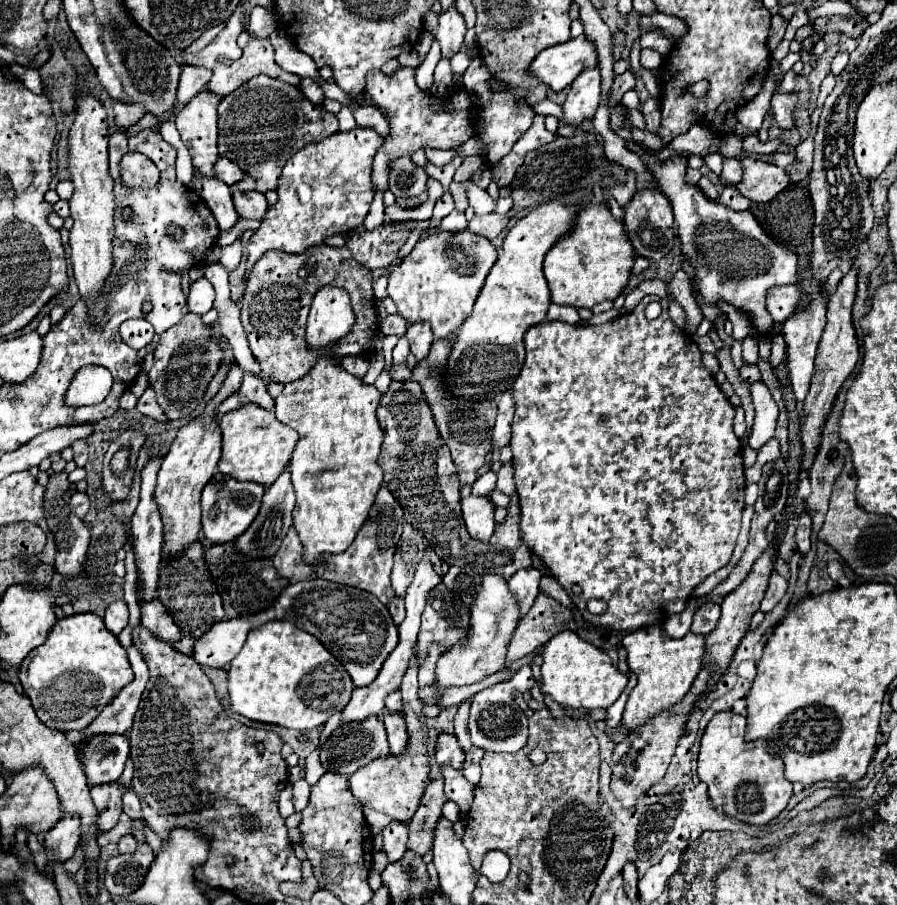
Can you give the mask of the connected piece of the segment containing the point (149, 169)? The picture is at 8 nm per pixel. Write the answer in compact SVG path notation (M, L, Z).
M127 153L121 161L121 177L123 185L137 189L137 187L155 187L159 183L159 169L141 153Z

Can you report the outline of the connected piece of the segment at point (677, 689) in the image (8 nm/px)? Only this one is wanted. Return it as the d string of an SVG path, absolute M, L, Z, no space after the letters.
M651 625L625 635L623 647L629 651L627 665L637 675L637 685L629 693L621 725L627 729L635 729L655 717L659 711L671 709L675 703L679 703L679 699L683 699L699 669L703 667L705 637L689 631L683 639L673 639L665 635L661 625Z

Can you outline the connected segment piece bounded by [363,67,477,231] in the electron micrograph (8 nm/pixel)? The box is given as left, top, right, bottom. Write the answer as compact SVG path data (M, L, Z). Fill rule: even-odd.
M397 67L391 75L385 75L383 71L369 71L367 73L367 87L365 91L371 95L371 99L387 109L387 119L391 125L391 135L385 137L383 147L375 155L373 165L373 183L375 183L375 199L371 203L371 211L365 219L365 229L373 231L375 227L383 225L383 193L387 191L387 167L389 161L401 157L401 155L413 155L417 149L433 147L433 149L453 149L463 145L469 137L473 137L473 125L471 117L475 117L477 107L473 105L471 95L459 87L449 99L443 101L443 111L437 113L429 103L435 101L431 93L425 93L415 83L415 69L413 67Z

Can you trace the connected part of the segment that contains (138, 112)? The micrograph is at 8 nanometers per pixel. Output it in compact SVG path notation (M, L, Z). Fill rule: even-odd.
M115 101L113 103L113 111L116 117L116 130L126 130L135 125L147 111L143 111L143 107L133 107L133 105L127 105L127 103L119 103Z

